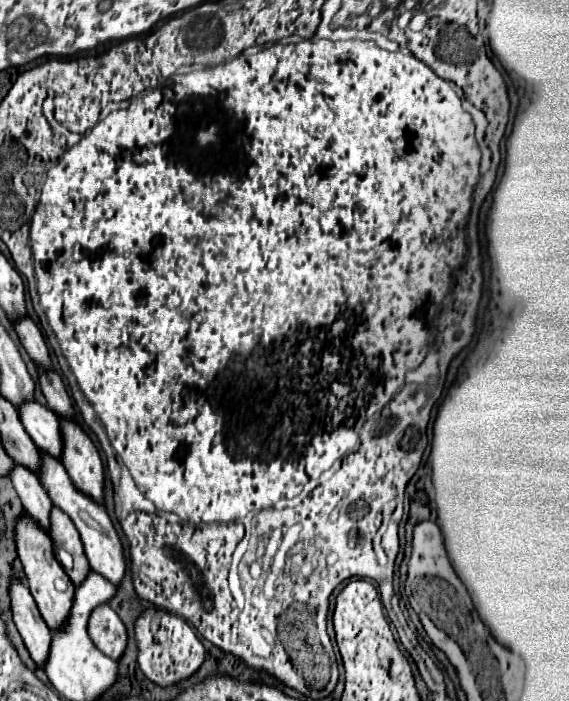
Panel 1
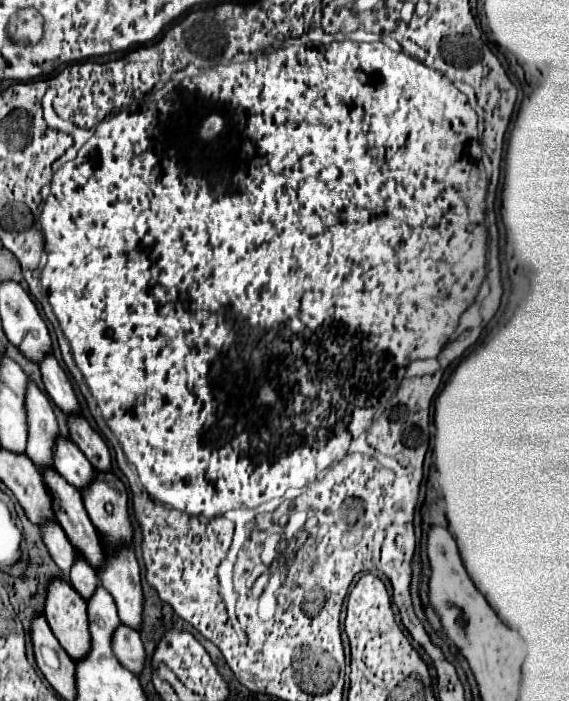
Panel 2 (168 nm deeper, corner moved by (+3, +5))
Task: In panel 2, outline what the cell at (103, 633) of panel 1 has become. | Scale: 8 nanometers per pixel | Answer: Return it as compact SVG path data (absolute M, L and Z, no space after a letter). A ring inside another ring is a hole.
M119 626L115 636L113 636L113 652L117 656L117 660L131 670L133 674L141 674L145 668L145 648L143 642L139 638L139 634L135 630L131 630L129 626Z

